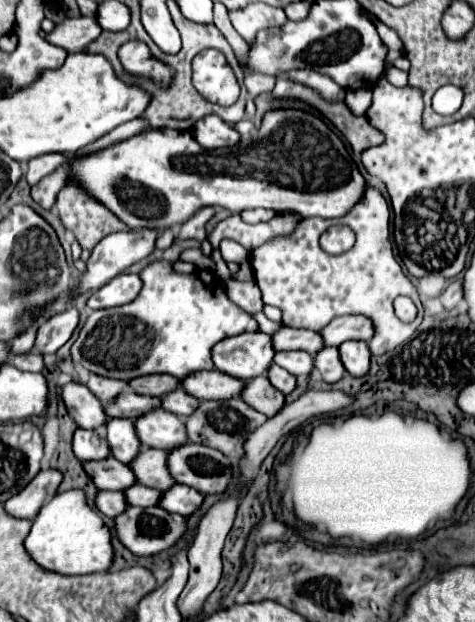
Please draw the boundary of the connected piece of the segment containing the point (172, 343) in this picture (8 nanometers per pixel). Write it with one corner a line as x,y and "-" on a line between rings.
152,261
146,265
138,277
142,279
140,295
126,305
92,311
80,329
76,343
72,345
74,363
80,363
88,371
130,381
132,377
142,377
150,373
168,373
176,379
184,379
192,371
214,369
212,365
212,347
230,337
246,331
256,331
256,321
242,309
238,309
224,291
224,281
210,269
196,269
194,273
178,273
174,271
174,263
170,261

